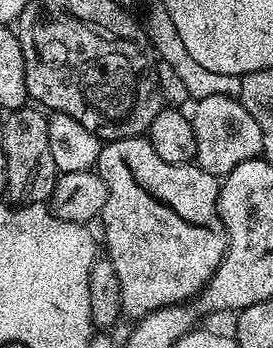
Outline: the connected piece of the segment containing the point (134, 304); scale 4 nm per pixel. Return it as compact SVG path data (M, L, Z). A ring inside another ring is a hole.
M146 136L121 138L115 142L106 142L98 157L96 173L102 177L104 184L108 188L108 200L102 209L100 223L102 222L102 230L106 233L105 253L110 259L112 268L116 268L116 277L120 279L123 311L127 315L141 316L143 314L151 314L152 311L160 310L165 306L189 303L199 290L203 290L206 287L208 280L216 272L216 268L222 263L222 257L226 254L226 226L218 215L219 179L213 174L204 172L197 164L177 166L176 164L167 164L165 160L160 160L160 156L156 156L156 148L152 148L149 137Z

